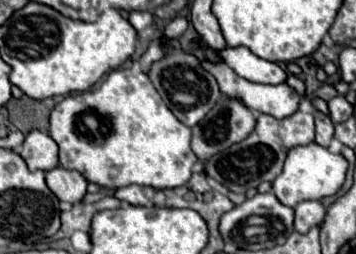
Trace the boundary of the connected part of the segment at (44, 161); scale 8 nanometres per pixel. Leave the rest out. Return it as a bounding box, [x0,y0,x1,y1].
[18,131,58,171]

